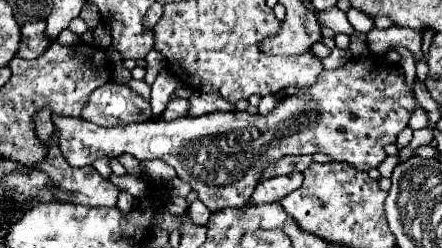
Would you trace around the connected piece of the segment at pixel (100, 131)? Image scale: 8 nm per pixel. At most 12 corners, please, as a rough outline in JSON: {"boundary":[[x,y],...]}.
{"boundary":[[405,70],[321,72],[267,116],[103,128],[55,116],[65,160],[163,160],[211,210],[323,152],[369,172],[409,124]]}

